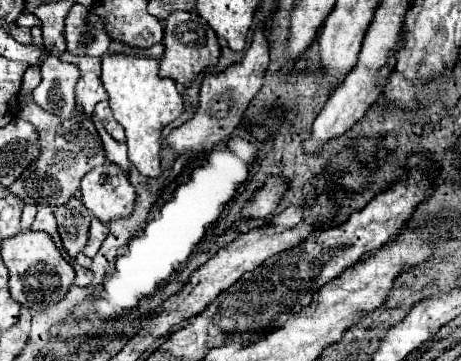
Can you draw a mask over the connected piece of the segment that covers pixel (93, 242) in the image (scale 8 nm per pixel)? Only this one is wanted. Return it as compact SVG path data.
M93 217L91 227L89 227L89 241L87 241L87 247L83 249L83 253L97 253L103 239L107 237L107 231L109 231L109 225L99 221L97 217Z

